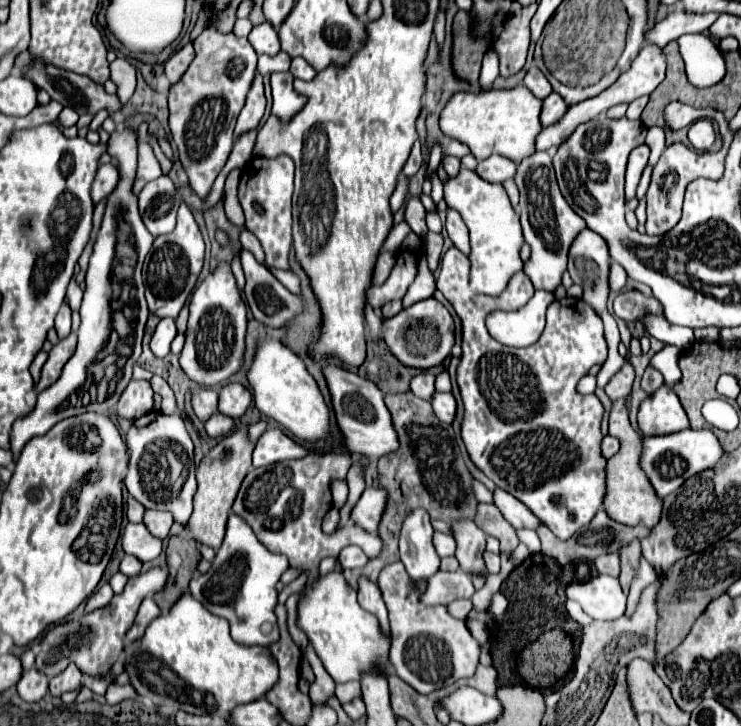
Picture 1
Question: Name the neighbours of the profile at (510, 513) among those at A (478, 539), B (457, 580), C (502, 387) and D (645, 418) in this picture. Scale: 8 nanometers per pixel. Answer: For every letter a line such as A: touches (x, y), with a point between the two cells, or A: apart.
A: apart
B: apart
C: touches (522, 503)
D: apart

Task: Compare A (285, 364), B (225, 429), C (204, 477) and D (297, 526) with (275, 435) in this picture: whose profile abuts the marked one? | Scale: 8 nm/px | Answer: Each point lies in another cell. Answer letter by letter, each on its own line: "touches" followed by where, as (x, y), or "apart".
A: touches (292, 436)
B: apart
C: touches (252, 455)
D: touches (280, 460)

